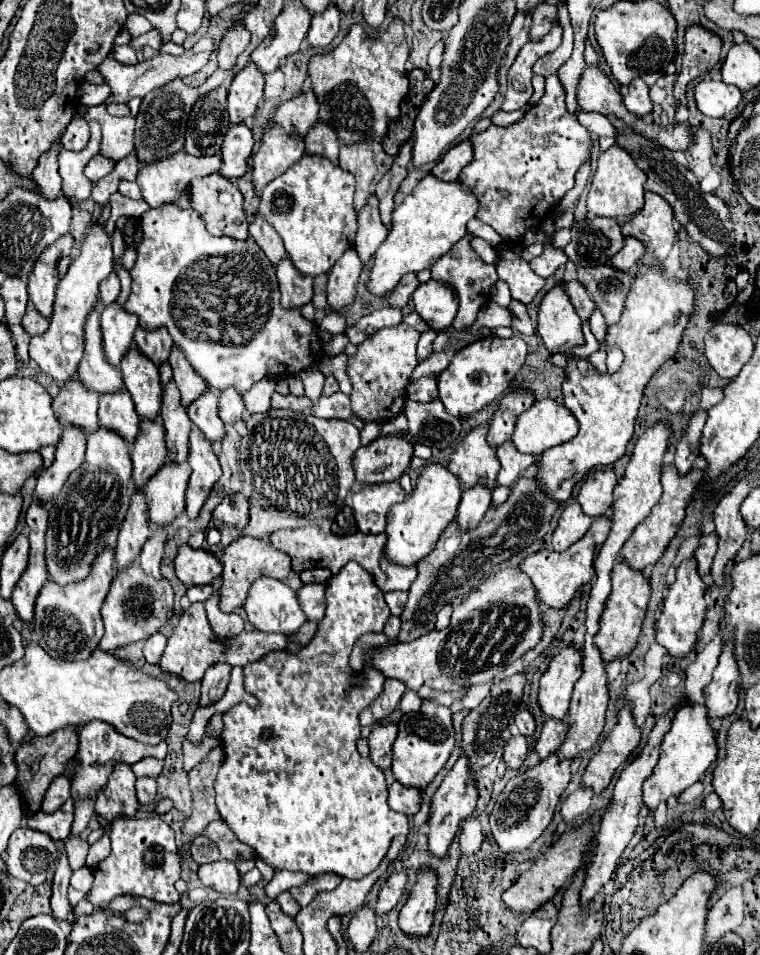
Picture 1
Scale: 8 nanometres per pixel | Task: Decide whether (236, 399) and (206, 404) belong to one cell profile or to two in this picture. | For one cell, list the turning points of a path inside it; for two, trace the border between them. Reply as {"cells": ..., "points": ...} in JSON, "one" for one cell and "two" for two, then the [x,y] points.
{"cells":"two","points":[[220,392],[218,400],[219,415],[220,418],[225,422],[225,425]]}

